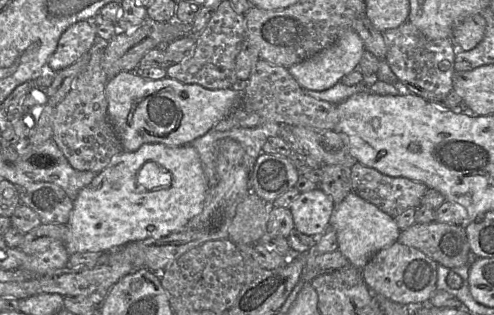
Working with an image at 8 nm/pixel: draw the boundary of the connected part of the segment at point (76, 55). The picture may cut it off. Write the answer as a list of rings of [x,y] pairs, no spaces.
[[[83,20],[71,25],[60,37],[57,48],[48,60],[49,67],[61,71],[85,54],[96,43],[96,28],[92,20]]]

